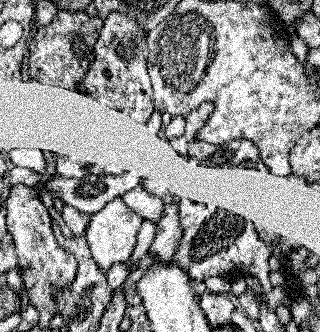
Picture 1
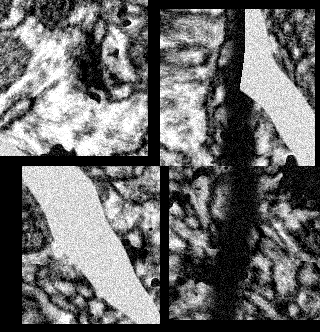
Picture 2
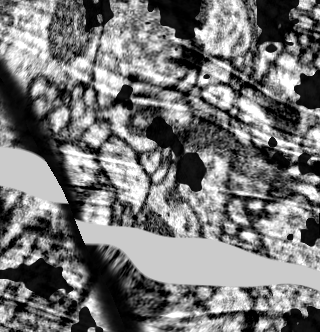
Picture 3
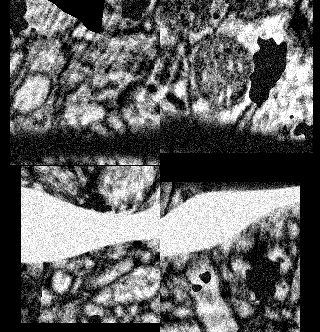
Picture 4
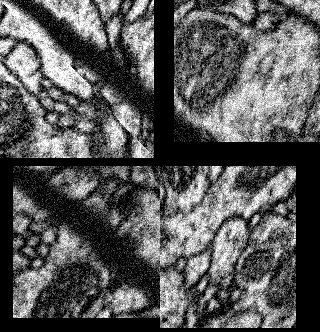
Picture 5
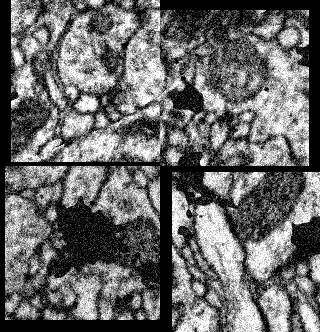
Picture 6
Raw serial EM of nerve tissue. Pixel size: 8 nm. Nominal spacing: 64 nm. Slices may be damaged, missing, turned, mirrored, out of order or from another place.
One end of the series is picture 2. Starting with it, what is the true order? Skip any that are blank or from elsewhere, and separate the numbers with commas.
2, 4, 1, 3, 6, 5

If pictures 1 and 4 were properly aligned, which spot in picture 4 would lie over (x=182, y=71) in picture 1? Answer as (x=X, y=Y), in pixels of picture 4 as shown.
(x=226, y=92)

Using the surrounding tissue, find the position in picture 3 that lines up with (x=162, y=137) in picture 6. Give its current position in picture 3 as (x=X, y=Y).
(x=124, y=122)

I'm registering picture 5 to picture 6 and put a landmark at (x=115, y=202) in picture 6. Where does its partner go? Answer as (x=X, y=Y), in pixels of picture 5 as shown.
(x=268, y=240)

